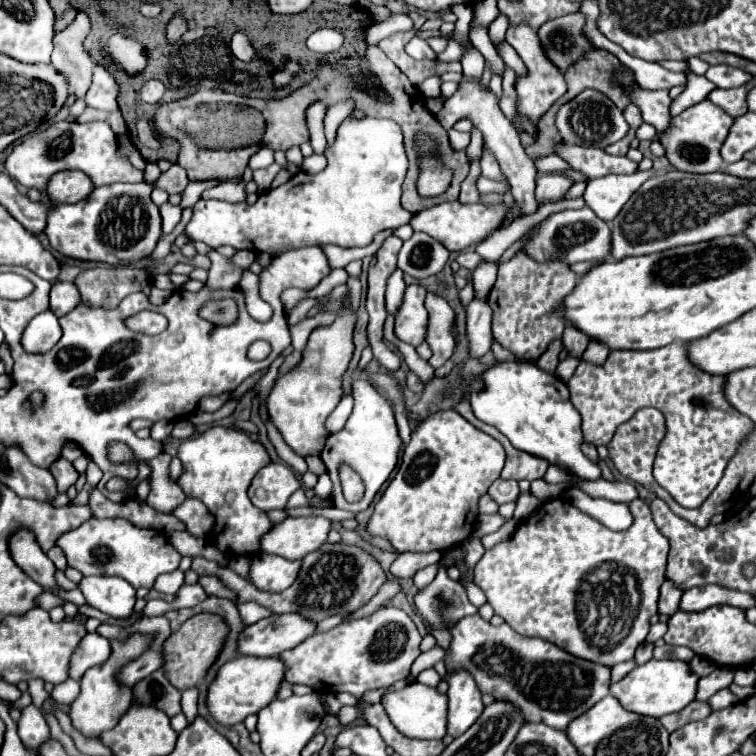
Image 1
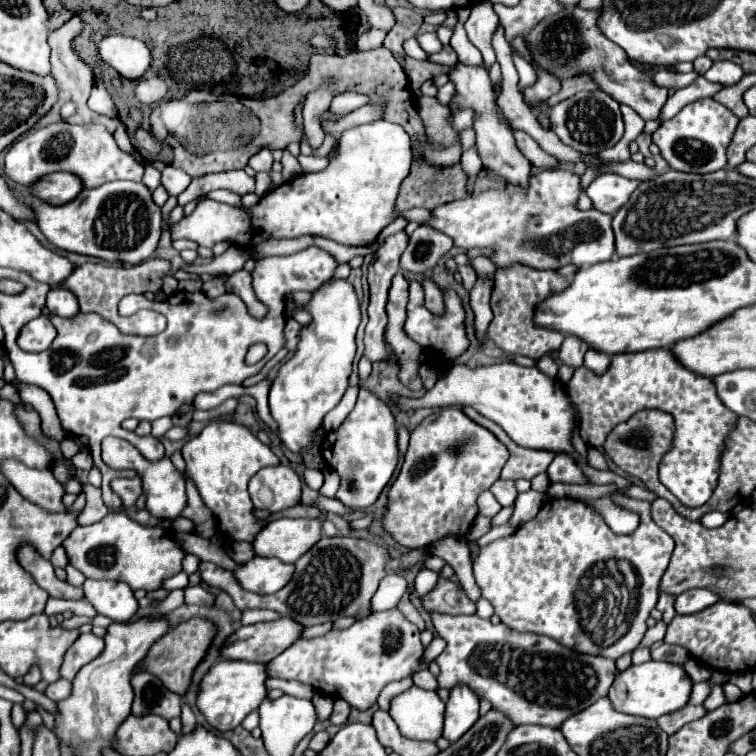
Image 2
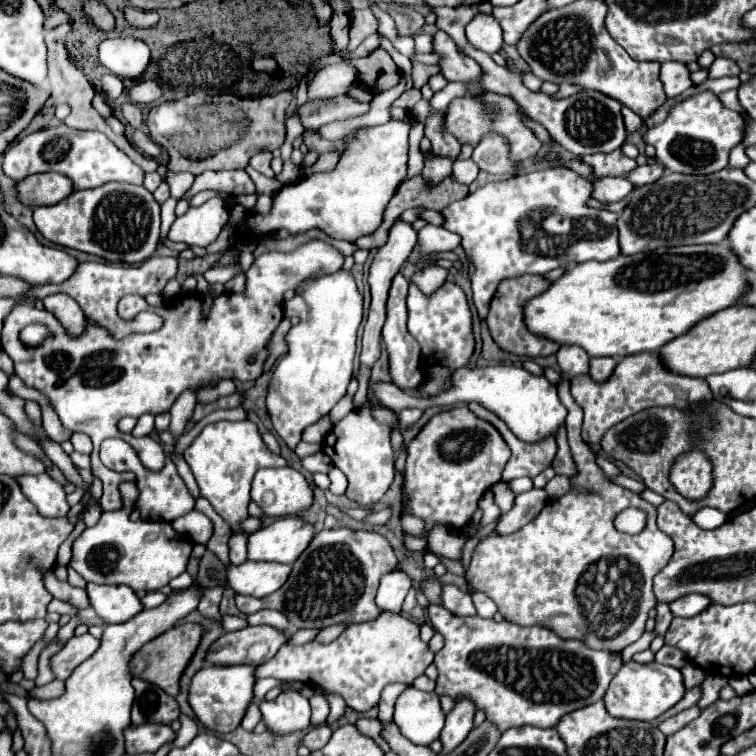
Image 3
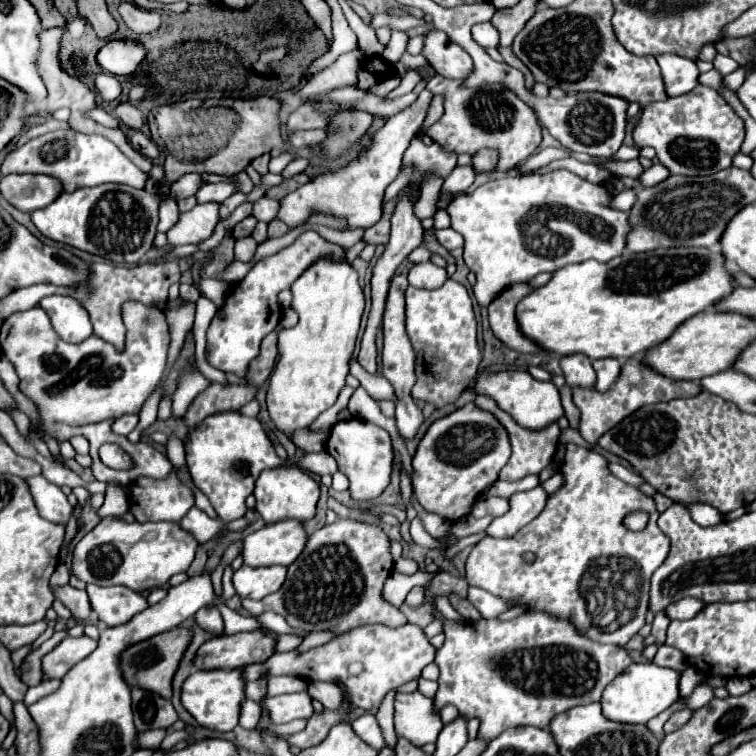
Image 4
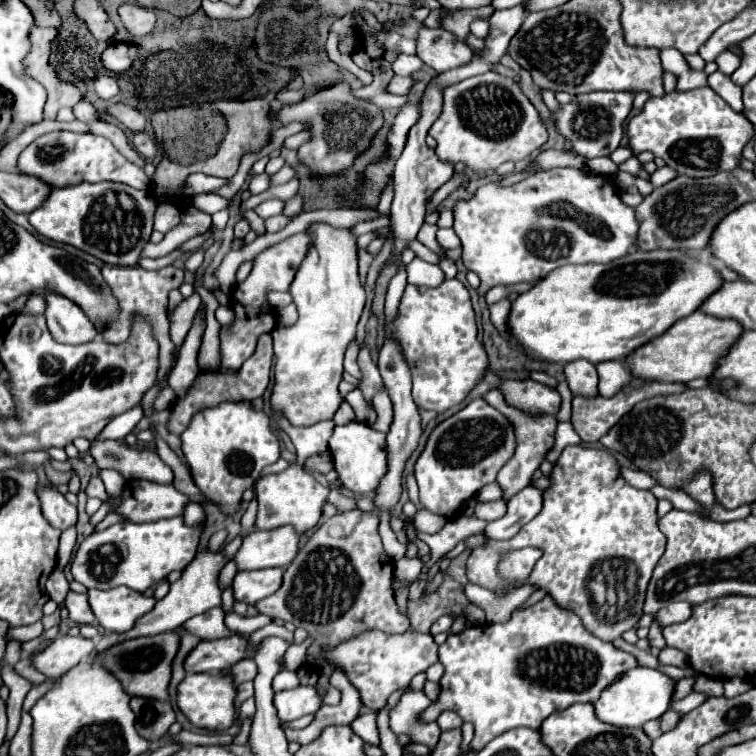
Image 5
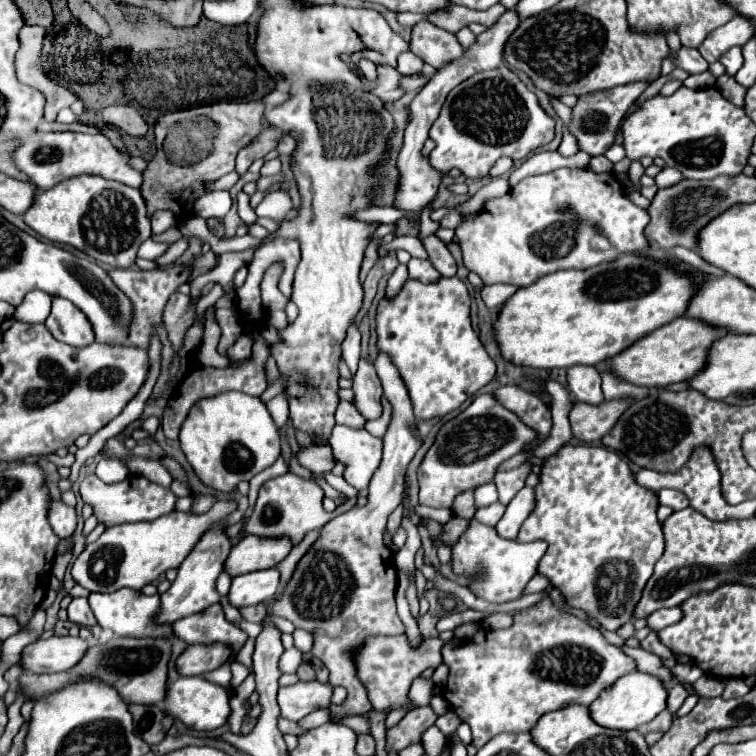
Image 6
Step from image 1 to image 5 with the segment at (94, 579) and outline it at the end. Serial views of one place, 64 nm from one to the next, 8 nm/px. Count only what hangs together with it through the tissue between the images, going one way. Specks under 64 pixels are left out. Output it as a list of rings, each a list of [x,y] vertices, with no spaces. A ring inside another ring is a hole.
[[[118,586],[112,590],[88,590],[90,608],[98,624],[106,632],[124,634],[136,626],[136,620],[150,612],[156,604],[156,598],[146,598],[144,594]]]

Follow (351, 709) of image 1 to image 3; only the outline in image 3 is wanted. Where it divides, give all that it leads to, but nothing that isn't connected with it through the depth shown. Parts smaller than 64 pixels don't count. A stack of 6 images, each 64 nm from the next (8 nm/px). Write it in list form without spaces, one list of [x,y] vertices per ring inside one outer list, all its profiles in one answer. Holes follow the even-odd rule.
[[[312,688],[312,690],[314,690],[314,694],[320,694],[320,696],[324,696],[324,698],[328,700],[328,706],[330,706],[328,724],[332,724],[334,720],[338,720],[338,718],[344,714],[344,710],[346,710],[346,704],[344,704],[342,696],[334,696],[332,692],[324,692],[324,688]]]

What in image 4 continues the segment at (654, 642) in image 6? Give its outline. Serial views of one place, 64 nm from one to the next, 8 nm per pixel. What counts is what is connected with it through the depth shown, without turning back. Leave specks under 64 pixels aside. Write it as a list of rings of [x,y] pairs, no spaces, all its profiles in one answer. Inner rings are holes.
[[[658,612],[658,614],[654,616],[654,622],[652,622],[652,636],[656,638],[656,644],[664,644],[668,624],[670,624],[670,620],[666,618],[664,612]]]

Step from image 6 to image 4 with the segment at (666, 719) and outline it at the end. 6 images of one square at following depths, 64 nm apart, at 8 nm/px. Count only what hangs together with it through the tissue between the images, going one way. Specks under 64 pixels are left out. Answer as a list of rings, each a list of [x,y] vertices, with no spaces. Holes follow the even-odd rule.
[[[678,710],[678,712],[674,712],[668,720],[666,720],[666,726],[664,726],[664,730],[666,730],[666,734],[668,732],[674,732],[674,730],[678,730],[680,726],[684,726],[688,720],[690,720],[690,716],[692,716],[692,710]]]

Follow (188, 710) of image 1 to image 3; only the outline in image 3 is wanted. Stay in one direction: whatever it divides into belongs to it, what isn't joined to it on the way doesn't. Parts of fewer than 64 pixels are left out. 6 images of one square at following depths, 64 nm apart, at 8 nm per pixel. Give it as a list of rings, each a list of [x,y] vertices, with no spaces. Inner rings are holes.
[[[184,714],[180,716],[180,722],[182,722],[182,728],[180,728],[178,734],[176,734],[174,746],[184,748],[184,746],[188,746],[188,742],[198,734],[198,726],[196,726],[196,722],[194,722],[192,718],[186,718]]]

